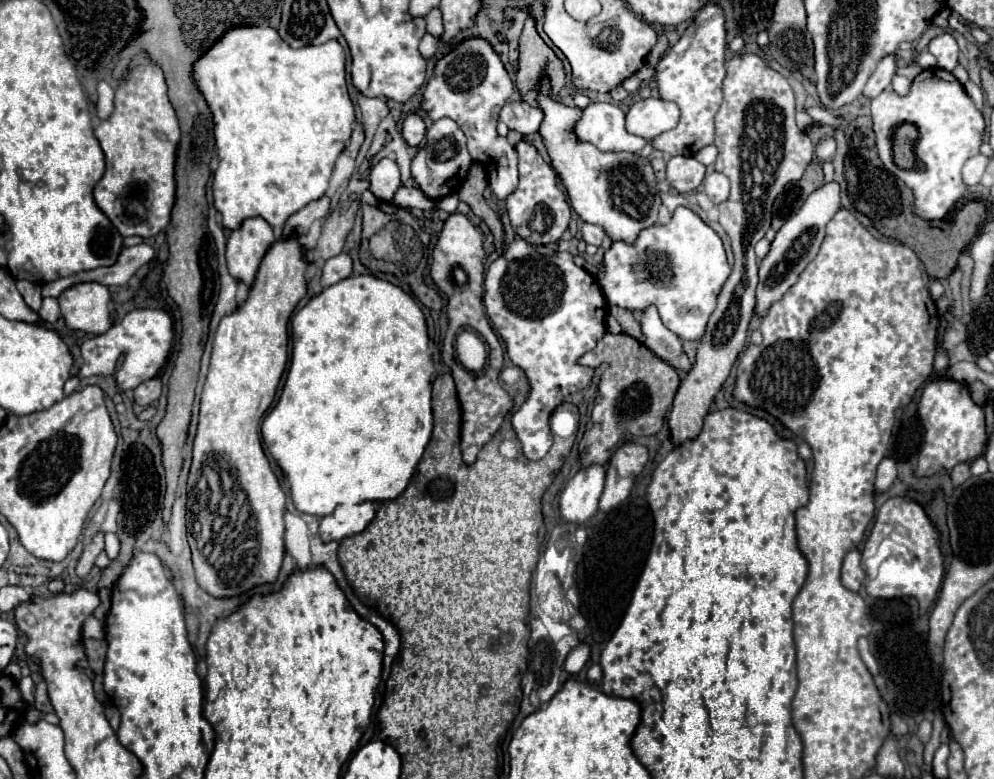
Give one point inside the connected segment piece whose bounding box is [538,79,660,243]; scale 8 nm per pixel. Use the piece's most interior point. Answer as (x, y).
(617, 191)

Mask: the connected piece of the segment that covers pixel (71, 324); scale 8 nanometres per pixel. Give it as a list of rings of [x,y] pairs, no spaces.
[[[80,283],[58,297],[68,329],[102,335],[110,329],[110,291],[100,283]]]

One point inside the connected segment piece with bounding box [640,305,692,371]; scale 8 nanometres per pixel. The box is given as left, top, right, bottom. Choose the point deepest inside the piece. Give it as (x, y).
(660, 340)

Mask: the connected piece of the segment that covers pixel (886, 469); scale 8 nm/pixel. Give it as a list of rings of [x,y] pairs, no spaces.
[[[882,459],[880,467],[878,467],[878,475],[876,475],[876,483],[874,489],[876,493],[886,493],[890,489],[890,485],[896,479],[896,463],[892,459]]]

